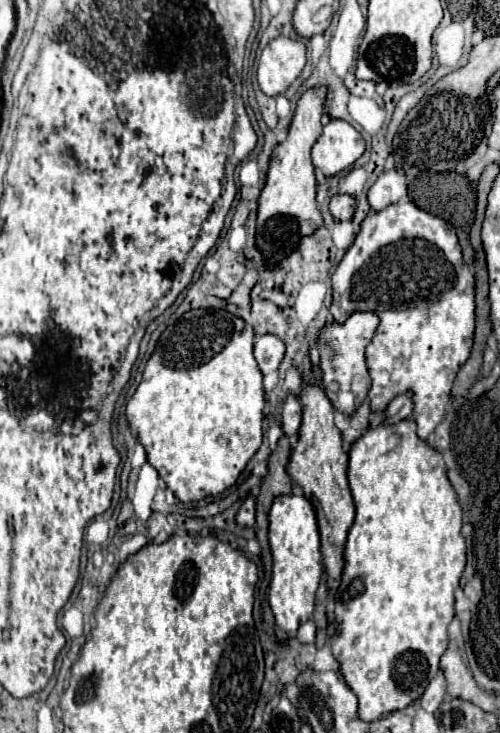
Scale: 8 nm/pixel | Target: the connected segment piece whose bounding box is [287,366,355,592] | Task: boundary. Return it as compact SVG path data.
M313 366L307 374L307 380L303 380L303 420L299 426L297 442L289 456L287 474L303 488L303 494L307 496L307 500L311 500L315 508L321 534L323 564L329 574L329 590L333 592L339 584L339 576L343 570L343 548L347 532L355 520L355 506L347 484L347 452L341 446L341 432L333 424L333 406L319 384L319 376L319 366Z

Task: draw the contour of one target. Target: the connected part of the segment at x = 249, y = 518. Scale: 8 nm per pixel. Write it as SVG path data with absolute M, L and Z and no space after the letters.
M249 496L249 498L241 504L239 512L235 514L235 522L237 522L239 526L253 528L253 524L255 524L255 498L253 498L253 496Z

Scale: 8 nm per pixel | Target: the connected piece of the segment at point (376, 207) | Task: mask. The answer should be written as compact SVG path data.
M393 168L383 172L367 192L367 200L369 200L369 206L373 212L381 212L389 204L399 202L405 196L407 196L405 174L393 170Z

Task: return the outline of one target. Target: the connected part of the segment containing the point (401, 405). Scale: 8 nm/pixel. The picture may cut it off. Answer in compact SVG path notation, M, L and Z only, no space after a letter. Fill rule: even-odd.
M405 392L405 394L399 394L397 398L393 398L383 414L383 422L385 424L397 424L405 418L409 418L413 410L413 400L411 400L411 392Z

